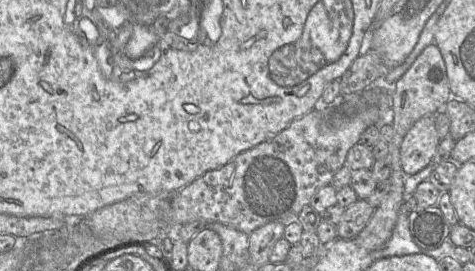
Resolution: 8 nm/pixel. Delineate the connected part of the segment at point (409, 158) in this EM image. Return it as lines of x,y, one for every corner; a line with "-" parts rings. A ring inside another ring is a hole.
426,115
416,121
401,143
403,171
407,175
413,175
426,167
435,155
440,141
435,115

